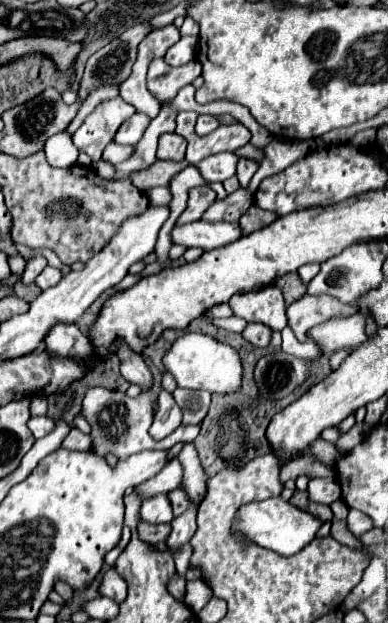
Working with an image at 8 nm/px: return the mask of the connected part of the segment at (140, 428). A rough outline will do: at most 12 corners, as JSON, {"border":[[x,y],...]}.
{"border":[[161,371],[147,393],[127,397],[93,387],[83,399],[93,451],[125,459],[145,449],[189,443],[199,425],[163,441],[149,435]]}

